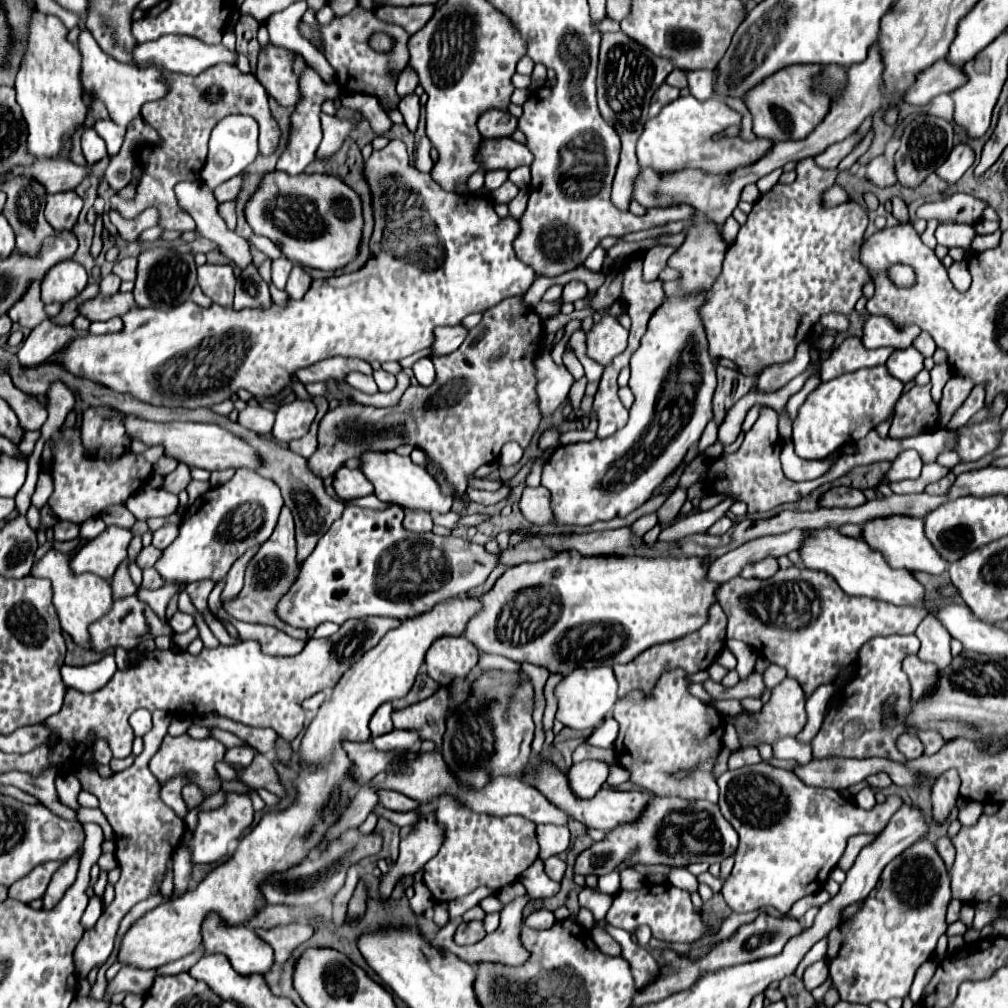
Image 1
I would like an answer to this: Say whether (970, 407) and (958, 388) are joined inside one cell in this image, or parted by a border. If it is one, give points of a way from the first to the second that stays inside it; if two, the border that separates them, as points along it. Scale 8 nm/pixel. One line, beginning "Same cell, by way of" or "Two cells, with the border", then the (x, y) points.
Two cells, with the border (944, 427), (953, 418), (955, 412), (967, 401), (974, 385)

